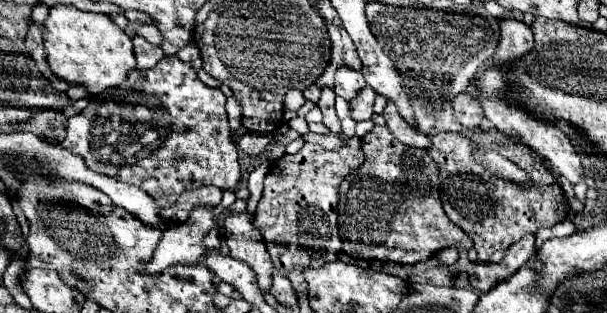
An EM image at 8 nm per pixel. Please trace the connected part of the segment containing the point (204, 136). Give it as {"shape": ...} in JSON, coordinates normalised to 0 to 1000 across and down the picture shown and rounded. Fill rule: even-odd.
{"shape":[[[275,182],[242,227],[216,227],[209,240],[209,284],[180,284],[170,304],[150,310],[147,335],[110,393],[110,438],[100,457],[117,489],[140,508],[140,521],[170,559],[193,578],[229,591],[242,610],[262,661],[285,655],[301,610],[354,591],[364,604],[387,604],[397,572],[390,521],[390,470],[381,450],[381,412],[371,361],[371,304],[364,284],[338,272],[315,208],[288,182]]]}

